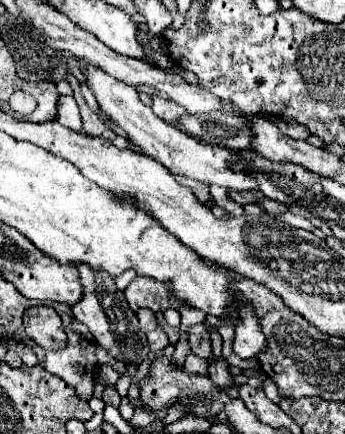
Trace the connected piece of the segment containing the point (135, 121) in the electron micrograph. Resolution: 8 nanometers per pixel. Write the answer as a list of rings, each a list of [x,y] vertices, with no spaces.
[[[81,61],[85,71],[87,71],[87,85],[93,91],[97,103],[101,105],[101,109],[129,135],[131,143],[139,145],[143,149],[145,155],[151,155],[153,159],[157,159],[159,163],[163,163],[173,175],[183,175],[183,177],[191,177],[197,179],[205,185],[221,185],[225,189],[235,189],[235,191],[251,191],[257,189],[257,179],[249,173],[249,169],[245,171],[233,171],[229,165],[239,161],[239,157],[223,147],[215,147],[215,145],[207,145],[201,143],[197,139],[193,139],[191,135],[177,131],[173,125],[167,125],[163,119],[159,119],[151,107],[145,107],[137,95],[137,91],[127,85],[121,83],[119,79],[113,79],[111,75],[103,73],[97,67],[91,67],[89,63]]]

